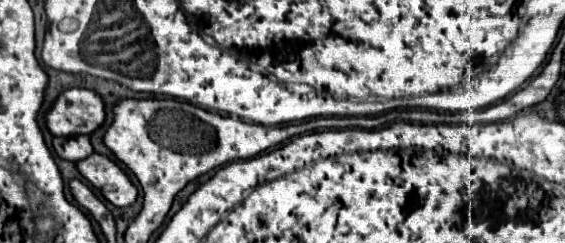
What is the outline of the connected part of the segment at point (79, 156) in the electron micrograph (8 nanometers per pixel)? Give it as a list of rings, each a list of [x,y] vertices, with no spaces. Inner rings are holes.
[[[70,136],[70,138],[54,138],[52,142],[54,152],[70,162],[80,162],[84,158],[88,158],[94,148],[90,142],[90,136]]]

